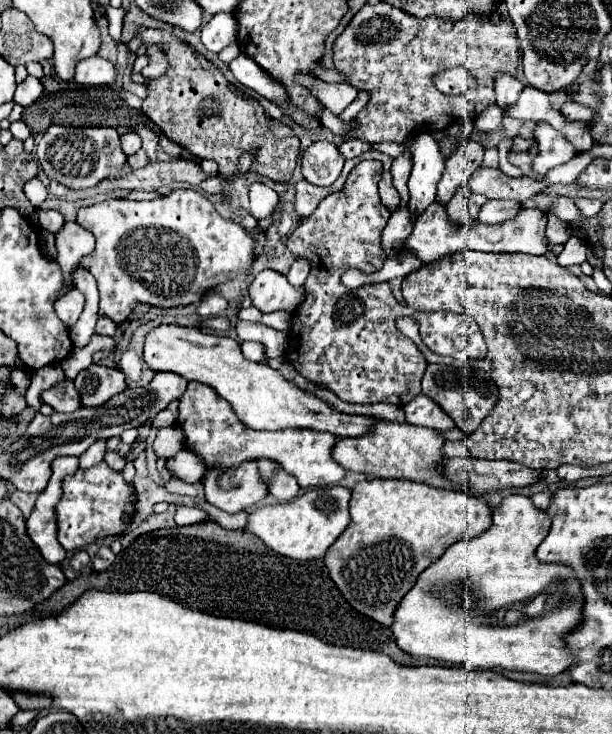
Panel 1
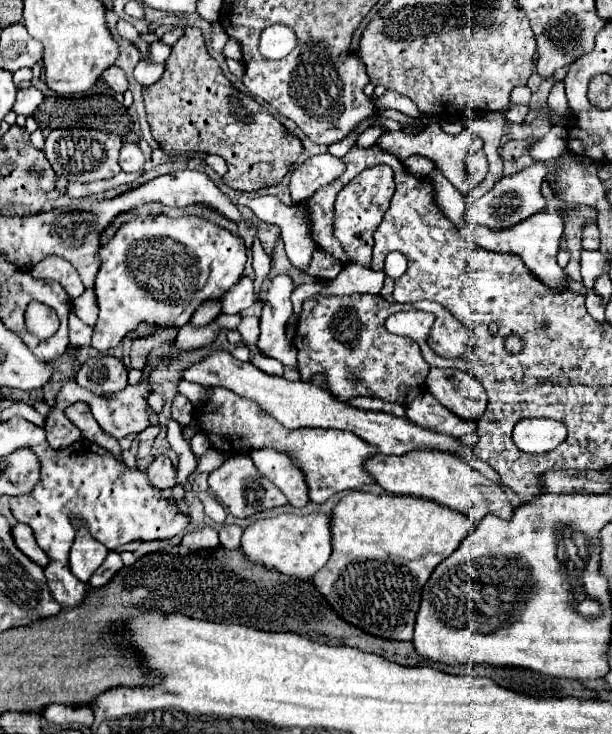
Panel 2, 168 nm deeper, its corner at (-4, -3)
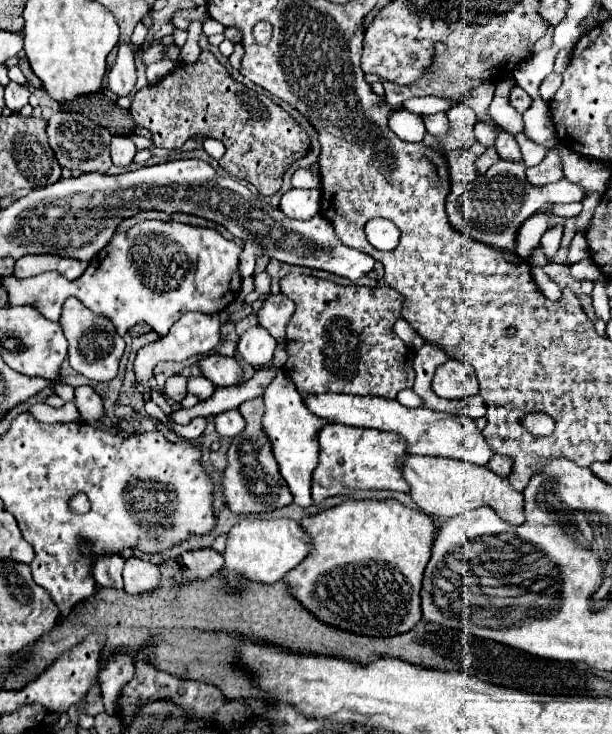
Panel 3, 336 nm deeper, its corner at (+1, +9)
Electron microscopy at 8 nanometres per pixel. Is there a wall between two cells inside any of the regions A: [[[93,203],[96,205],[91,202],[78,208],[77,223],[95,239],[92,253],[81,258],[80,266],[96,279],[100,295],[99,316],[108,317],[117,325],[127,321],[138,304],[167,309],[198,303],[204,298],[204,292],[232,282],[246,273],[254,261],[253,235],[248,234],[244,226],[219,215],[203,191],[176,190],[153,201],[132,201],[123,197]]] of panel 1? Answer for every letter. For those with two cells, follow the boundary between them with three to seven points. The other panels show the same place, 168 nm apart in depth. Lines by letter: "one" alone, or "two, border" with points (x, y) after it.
A: one

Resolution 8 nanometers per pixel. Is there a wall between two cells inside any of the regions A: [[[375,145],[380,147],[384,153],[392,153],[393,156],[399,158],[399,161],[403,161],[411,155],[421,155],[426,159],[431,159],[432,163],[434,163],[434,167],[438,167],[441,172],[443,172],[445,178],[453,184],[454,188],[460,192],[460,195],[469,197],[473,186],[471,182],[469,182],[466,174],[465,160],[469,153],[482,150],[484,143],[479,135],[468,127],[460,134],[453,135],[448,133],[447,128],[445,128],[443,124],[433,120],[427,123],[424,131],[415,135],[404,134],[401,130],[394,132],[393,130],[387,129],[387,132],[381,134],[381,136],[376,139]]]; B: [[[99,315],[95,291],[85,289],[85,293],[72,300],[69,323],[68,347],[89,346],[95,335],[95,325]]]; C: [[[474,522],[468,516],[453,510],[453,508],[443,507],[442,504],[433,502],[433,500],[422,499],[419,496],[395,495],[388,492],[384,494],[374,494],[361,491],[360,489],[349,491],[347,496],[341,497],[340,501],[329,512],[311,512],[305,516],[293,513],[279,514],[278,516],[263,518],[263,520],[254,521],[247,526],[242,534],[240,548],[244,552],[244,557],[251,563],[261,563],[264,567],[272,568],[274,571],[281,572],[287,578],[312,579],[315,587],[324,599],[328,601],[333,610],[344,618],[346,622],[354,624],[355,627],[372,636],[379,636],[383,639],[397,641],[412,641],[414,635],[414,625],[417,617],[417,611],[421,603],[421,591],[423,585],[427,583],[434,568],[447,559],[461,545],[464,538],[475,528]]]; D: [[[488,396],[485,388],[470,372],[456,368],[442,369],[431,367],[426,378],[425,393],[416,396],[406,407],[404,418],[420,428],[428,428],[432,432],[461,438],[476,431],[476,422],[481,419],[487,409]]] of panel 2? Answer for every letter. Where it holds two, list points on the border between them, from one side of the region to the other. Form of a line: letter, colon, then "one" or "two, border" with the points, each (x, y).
A: one
B: two, border (71, 307), (72, 311), (85, 323), (94, 325)
C: two, border (331, 512), (330, 556), (312, 578)
D: two, border (426, 391), (457, 415), (475, 423)

